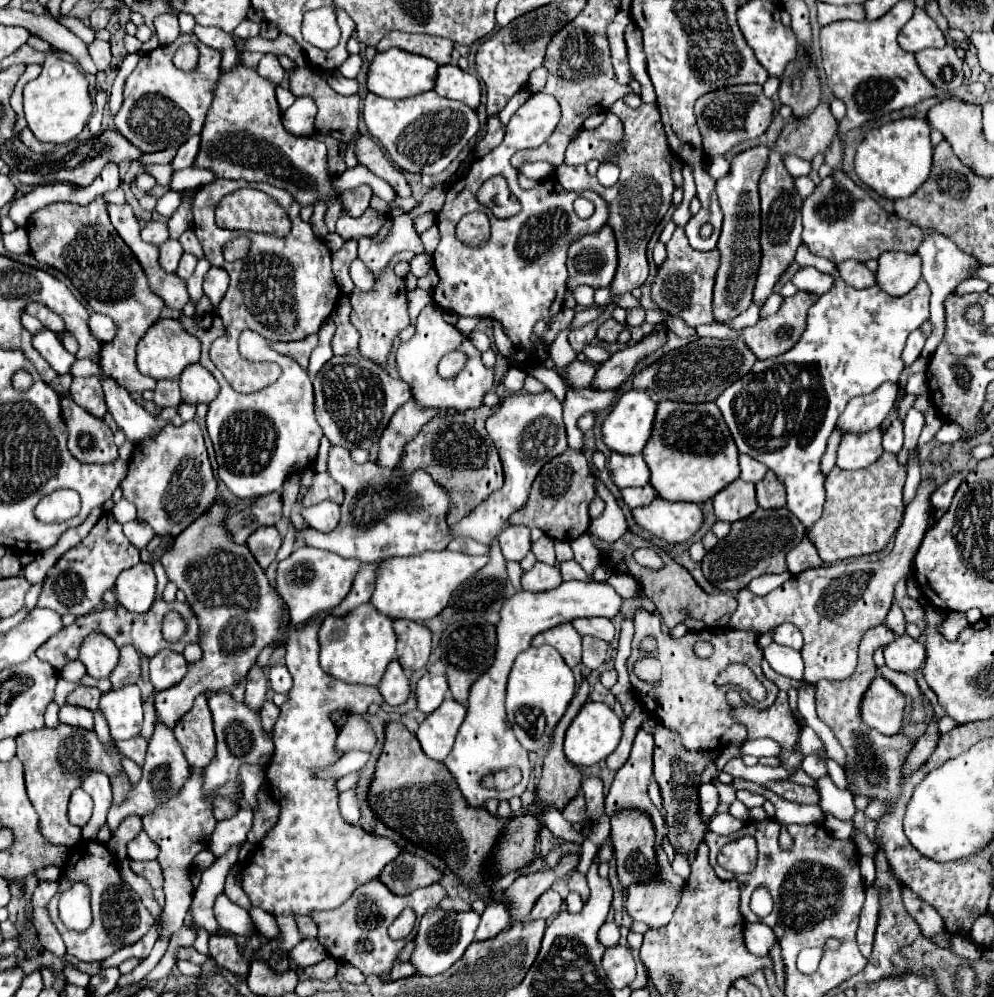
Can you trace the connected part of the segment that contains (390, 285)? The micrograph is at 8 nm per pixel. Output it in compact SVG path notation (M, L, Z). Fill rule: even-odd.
M391 264L391 268L385 270L385 278L381 278L381 286L377 286L377 290L369 290L369 292L353 290L351 306L353 306L351 322L357 328L357 332L361 334L361 342L359 342L361 354L377 364L385 364L387 356L391 352L393 340L397 338L397 334L403 328L409 326L405 280L393 272L393 264Z

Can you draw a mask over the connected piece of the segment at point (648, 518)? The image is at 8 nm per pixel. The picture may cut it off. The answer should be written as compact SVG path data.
M655 498L651 504L633 510L635 520L653 536L669 544L687 542L703 526L703 510L691 502L669 502Z

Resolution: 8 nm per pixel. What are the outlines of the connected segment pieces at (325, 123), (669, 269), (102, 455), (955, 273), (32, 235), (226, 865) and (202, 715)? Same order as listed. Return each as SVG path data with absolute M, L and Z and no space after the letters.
M295 66L293 72L289 74L289 90L295 96L311 96L317 102L317 118L315 118L315 128L317 132L323 134L333 134L341 142L349 142L351 134L357 130L357 118L359 118L359 96L341 96L337 94L325 80L325 76L319 76L315 70L309 66Z
M677 228L671 240L667 242L667 260L655 274L651 290L655 306L671 312L673 316L681 316L693 328L701 324L713 324L715 318L711 312L711 302L713 302L713 280L717 268L719 268L719 250L699 252L691 248L685 238L685 230Z
M69 396L61 398L63 418L69 426L69 452L85 464L109 464L119 458L109 426L77 406Z
M929 230L925 240L921 242L917 254L923 258L923 280L929 284L929 290L931 290L931 318L929 318L931 334L925 342L921 356L931 358L935 348L943 340L943 334L945 334L945 306L943 306L943 302L949 294L953 294L957 284L965 280L965 270L969 270L969 266L977 266L977 260L973 256L961 252L957 248L957 244L951 238L947 238L945 234L941 234L939 230Z
M97 198L97 202L91 202L89 206L73 206L67 202L49 204L29 218L27 234L37 262L61 270L95 312L111 316L117 322L119 330L115 340L107 342L101 350L103 374L117 380L131 394L153 390L155 380L137 370L135 346L147 328L159 318L165 304L149 290L137 258L133 258L133 252L113 228L107 214L107 202Z
M235 844L229 854L223 854L219 860L215 860L207 870L201 872L201 884L197 886L193 894L193 918L205 926L207 932L217 932L217 920L213 916L213 905L219 894L223 894L225 888L225 878L235 862L239 862L239 850L241 846Z
M199 694L195 698L195 706L189 710L185 718L177 722L173 732L179 746L183 748L187 762L193 768L203 770L203 766L209 764L209 758L213 758L213 746L215 746L213 720L205 694Z

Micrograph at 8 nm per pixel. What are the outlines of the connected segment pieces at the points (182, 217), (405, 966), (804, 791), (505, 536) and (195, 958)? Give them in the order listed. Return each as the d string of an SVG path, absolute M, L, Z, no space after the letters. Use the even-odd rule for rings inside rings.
M183 190L181 194L183 194L183 196L181 196L181 206L179 206L177 212L167 220L171 238L179 238L185 230L189 230L189 228L193 226L193 214L191 214L191 208L193 208L193 196L195 196L195 190Z
M397 962L393 966L393 972L391 972L391 980L399 980L399 978L407 978L407 976L415 976L417 970L415 966L411 966L411 962Z
M769 782L765 788L773 790L775 794L779 794L791 802L797 802L797 804L817 804L819 802L817 790L809 788L809 786L799 786L793 782Z
M507 526L499 534L499 544L503 550L503 556L511 562L521 562L527 552L531 550L531 538L527 526Z
M181 948L179 952L177 952L177 958L181 958L181 960L189 960L189 962L193 962L193 964L203 964L207 958L203 956L203 954L199 954L195 948Z

